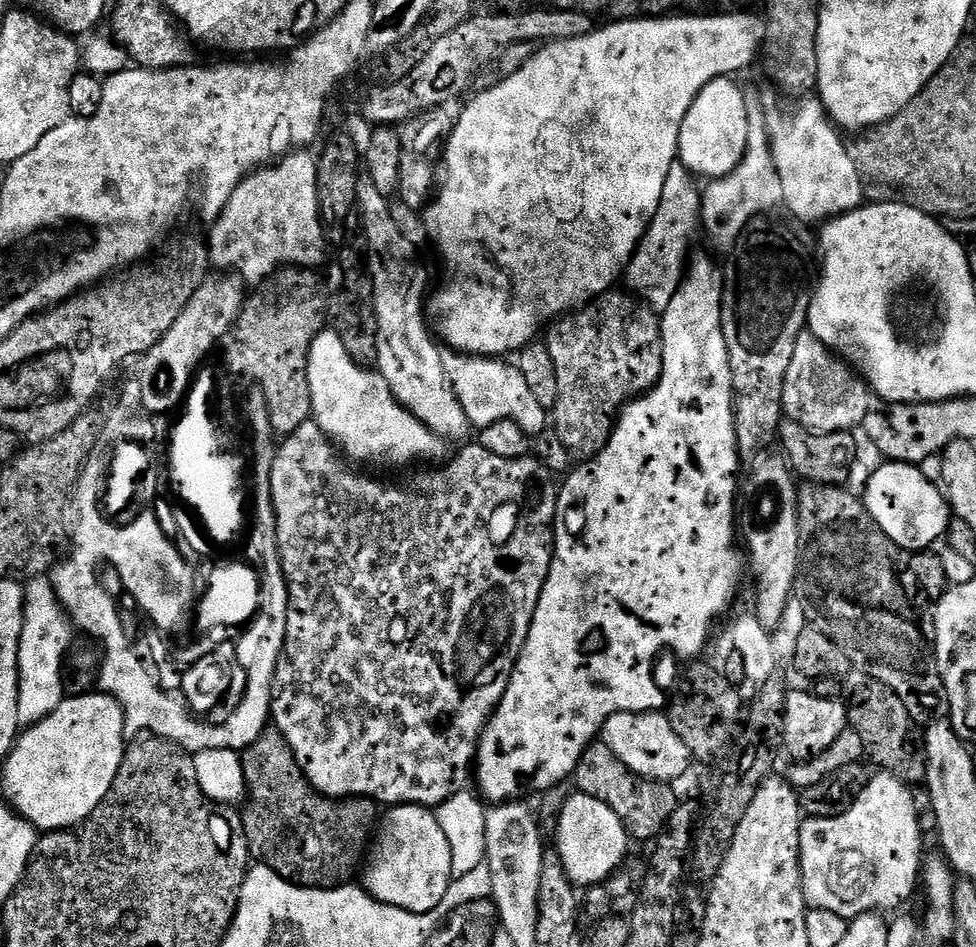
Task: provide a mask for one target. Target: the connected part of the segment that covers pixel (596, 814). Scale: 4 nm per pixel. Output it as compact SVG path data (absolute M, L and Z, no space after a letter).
M572 794L561 806L560 817L556 820L554 851L560 855L562 866L573 885L601 884L624 863L629 855L628 844L630 837L622 822L618 822L618 814L614 814L610 806L598 802L598 798Z

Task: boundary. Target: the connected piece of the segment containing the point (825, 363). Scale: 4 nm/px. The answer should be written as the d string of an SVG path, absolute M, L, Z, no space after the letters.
M807 330L801 332L798 342L794 342L790 370L786 370L784 416L814 432L846 432L861 427L869 401L867 383L819 338Z

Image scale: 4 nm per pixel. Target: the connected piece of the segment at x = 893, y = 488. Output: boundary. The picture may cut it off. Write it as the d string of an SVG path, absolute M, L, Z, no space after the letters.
M884 462L884 465L868 480L868 489L862 492L862 499L868 513L897 549L905 548L908 554L915 554L933 547L936 539L948 531L950 507L935 484L931 484L915 463Z

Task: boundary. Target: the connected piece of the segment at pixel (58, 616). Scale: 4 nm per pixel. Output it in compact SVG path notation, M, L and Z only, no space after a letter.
M31 577L24 590L22 638L19 639L18 718L21 725L37 724L66 699L62 686L62 662L73 639L73 625L53 590L51 577Z

